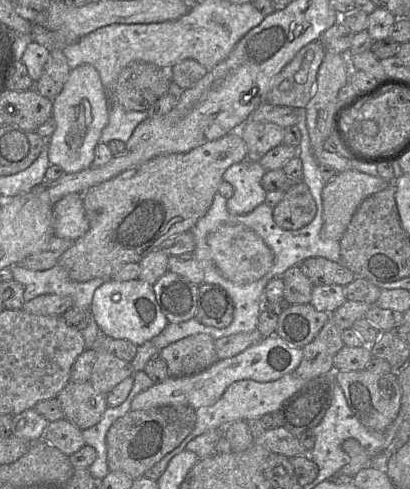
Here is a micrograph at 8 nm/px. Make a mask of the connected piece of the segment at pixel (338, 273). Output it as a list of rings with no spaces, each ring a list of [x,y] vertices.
[[[324,257],[307,258],[299,266],[314,286],[337,284],[345,287],[355,280],[354,272],[348,267]]]

